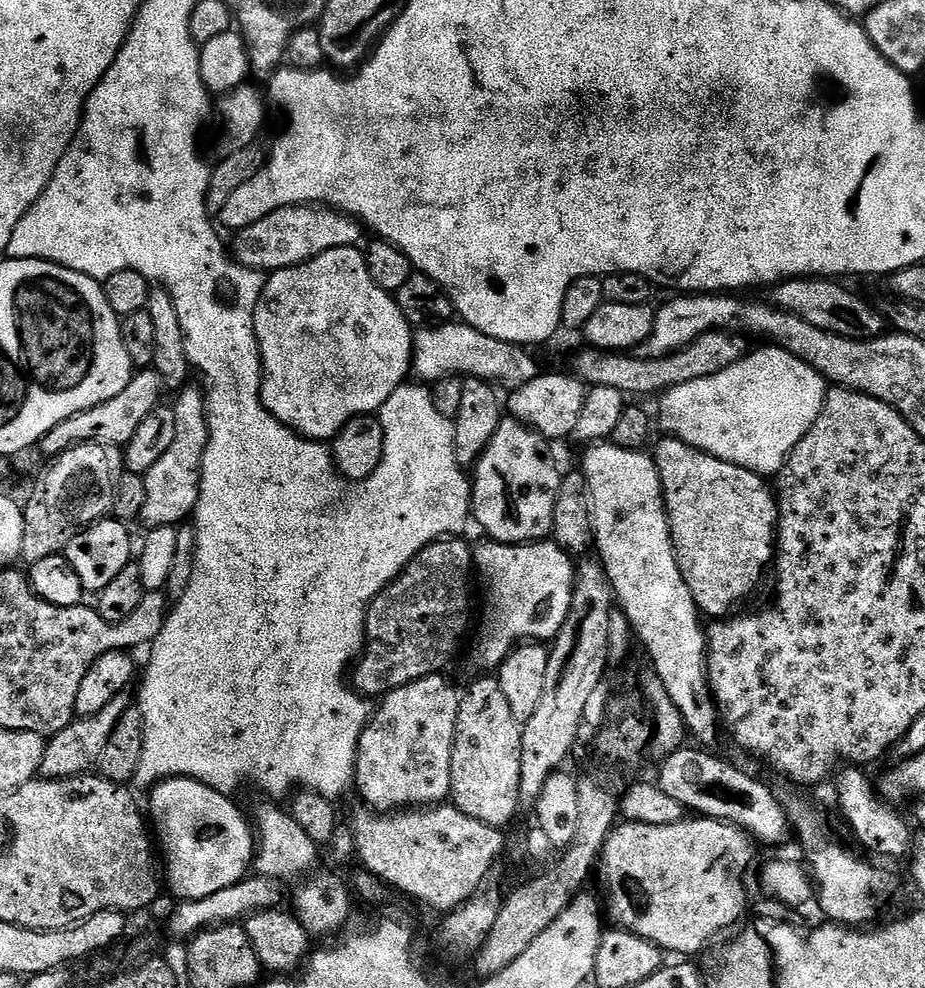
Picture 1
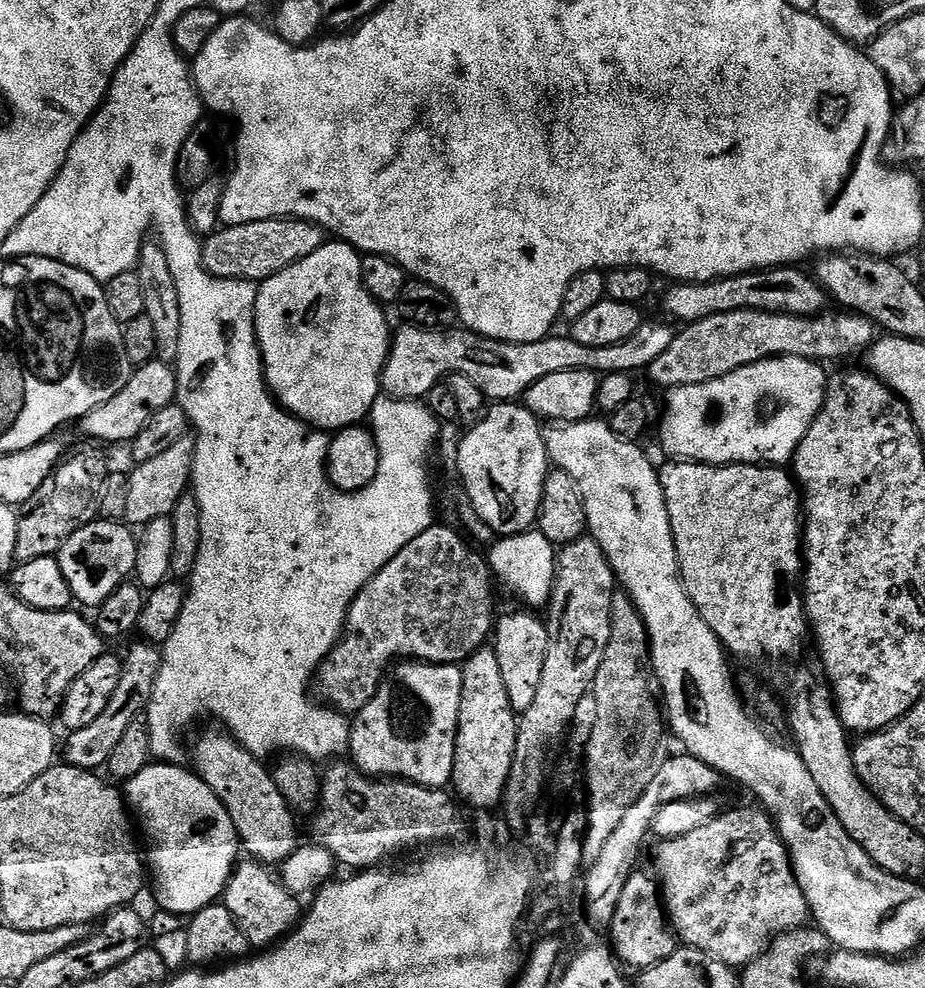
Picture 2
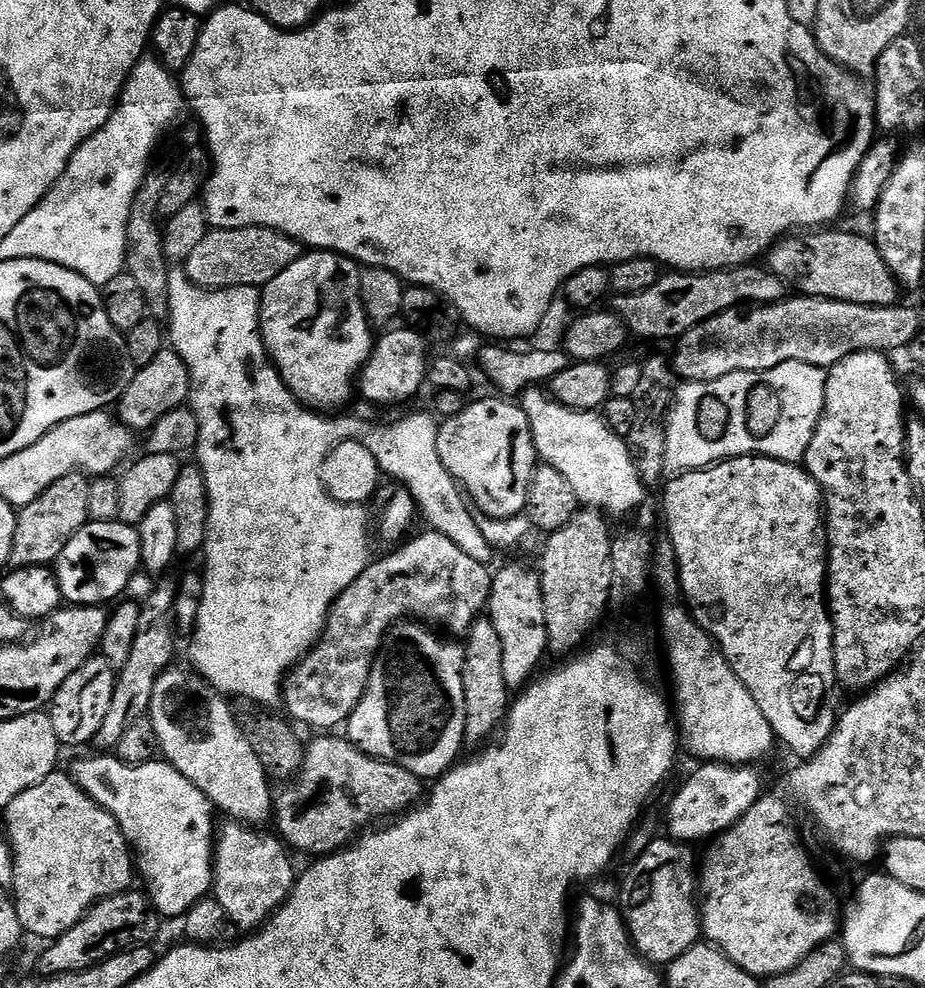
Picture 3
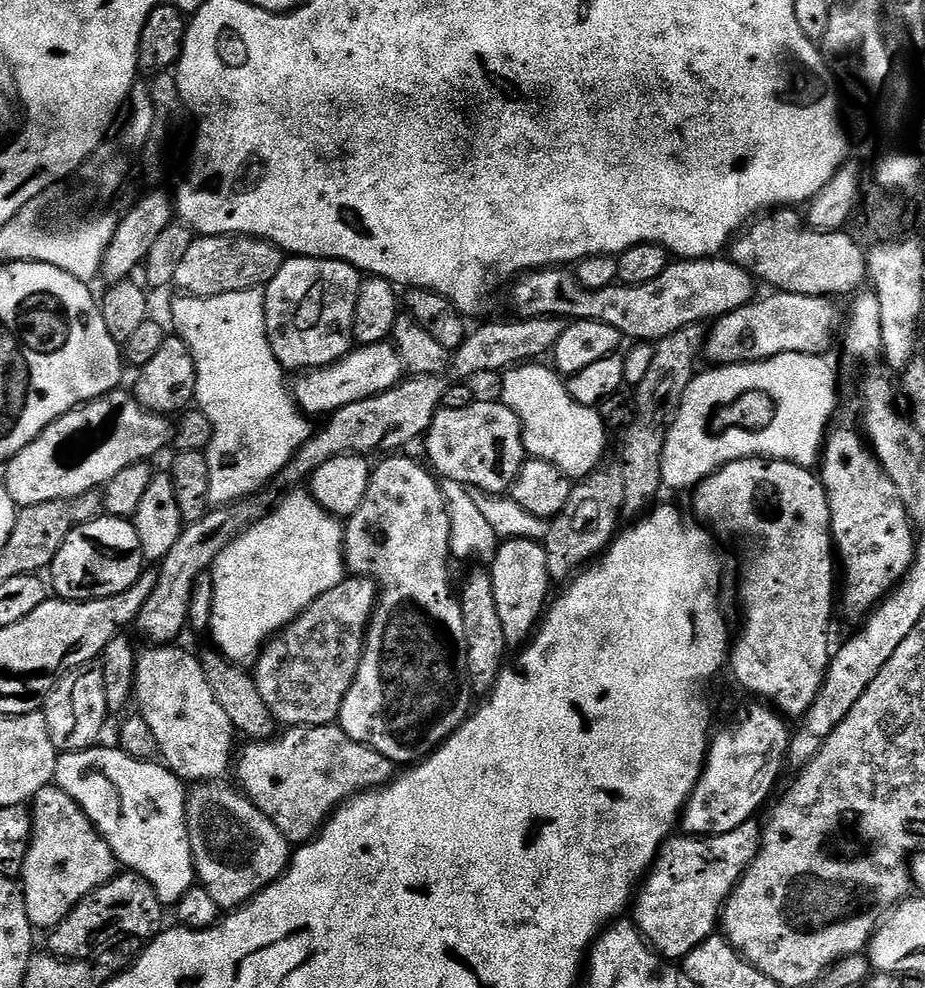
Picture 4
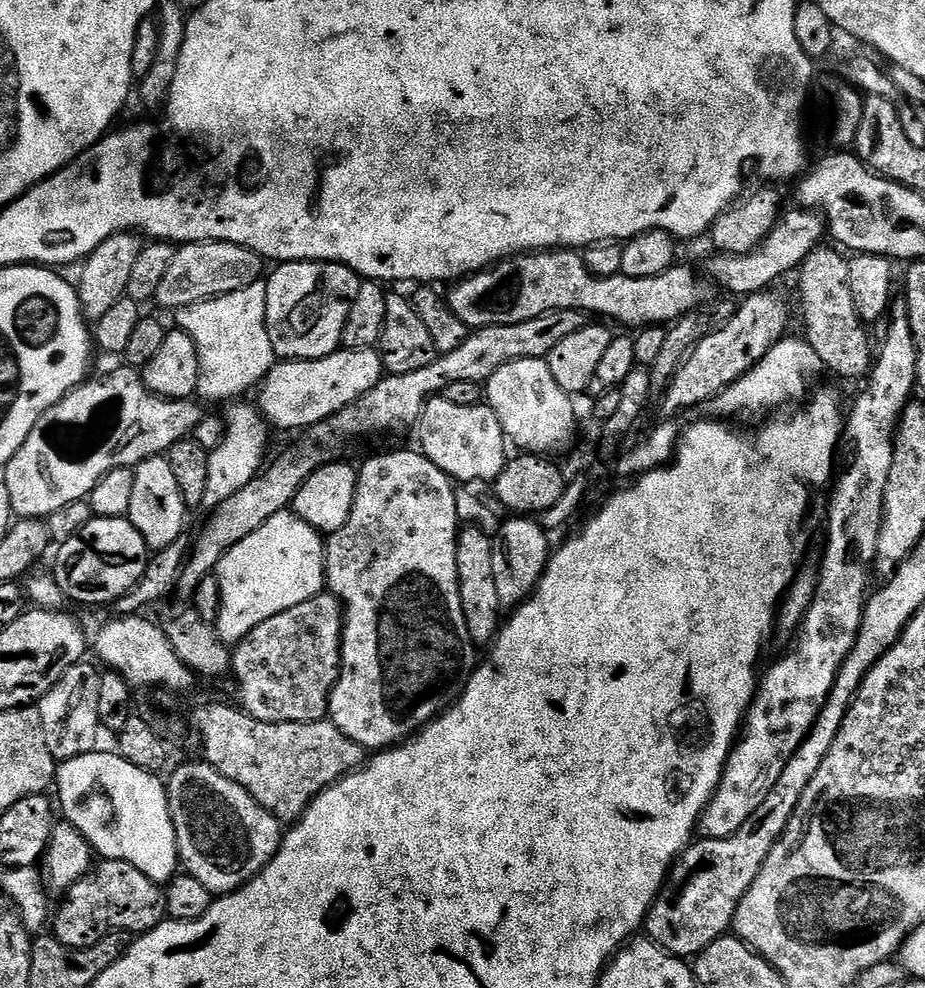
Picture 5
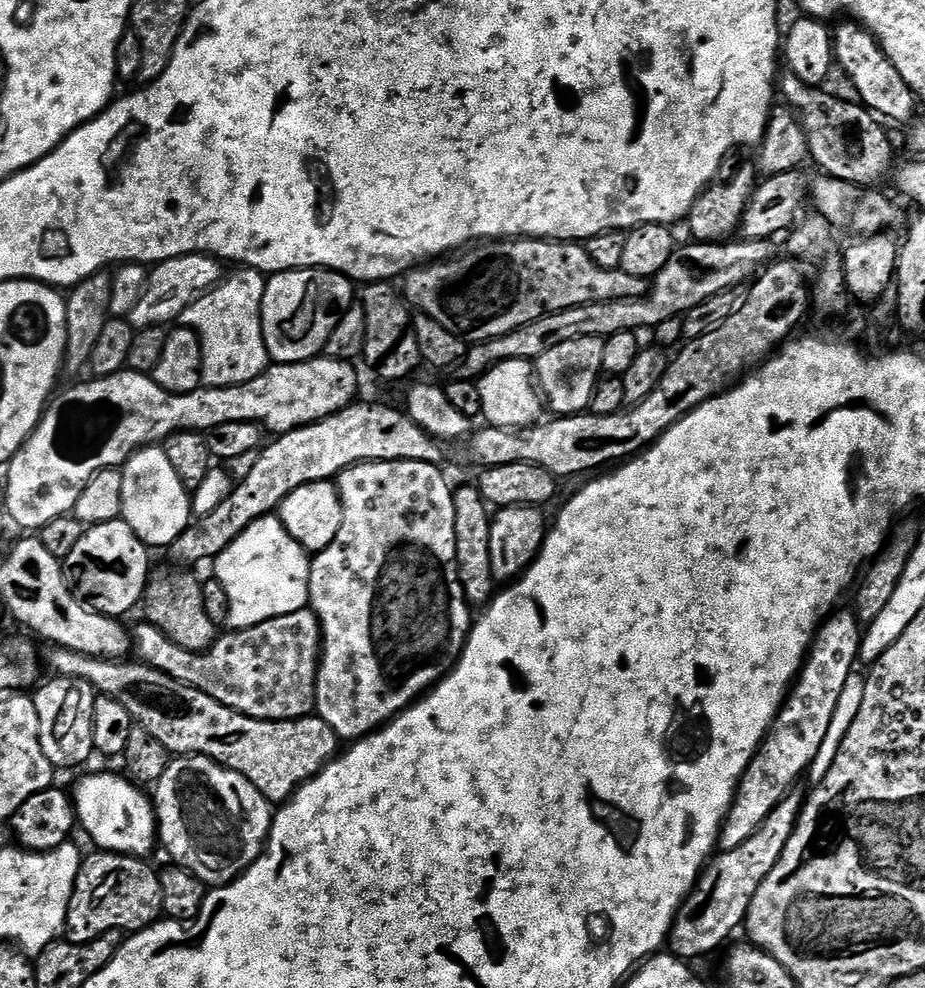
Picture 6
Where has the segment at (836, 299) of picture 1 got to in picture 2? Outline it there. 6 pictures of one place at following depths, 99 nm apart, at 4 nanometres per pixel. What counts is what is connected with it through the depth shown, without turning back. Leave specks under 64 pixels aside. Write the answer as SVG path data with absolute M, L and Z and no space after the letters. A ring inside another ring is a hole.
M781 266L766 268L755 272L747 272L741 276L727 276L725 280L711 280L705 284L673 283L672 288L664 296L664 312L673 321L681 320L681 325L687 326L702 318L710 318L714 314L730 314L734 310L753 308L756 312L781 312L787 316L818 316L829 307L830 297L811 275L803 272L800 266Z

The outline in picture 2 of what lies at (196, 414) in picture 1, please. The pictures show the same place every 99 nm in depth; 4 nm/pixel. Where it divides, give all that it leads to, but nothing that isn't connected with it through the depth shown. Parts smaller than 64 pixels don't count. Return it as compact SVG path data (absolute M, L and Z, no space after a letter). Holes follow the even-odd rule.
M186 435L171 450L165 450L163 454L158 454L158 458L150 458L150 462L142 462L131 469L133 472L128 476L130 495L124 515L124 520L129 525L143 526L152 520L171 517L178 502L189 491L195 453L195 439L191 435Z

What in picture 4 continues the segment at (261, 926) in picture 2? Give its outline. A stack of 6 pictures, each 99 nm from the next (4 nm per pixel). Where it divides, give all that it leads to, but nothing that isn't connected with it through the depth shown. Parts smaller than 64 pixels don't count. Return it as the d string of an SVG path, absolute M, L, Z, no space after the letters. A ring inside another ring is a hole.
M196 782L187 789L186 830L199 887L204 888L222 910L235 910L284 875L290 859L290 845L286 838L282 838L282 830L278 830L258 806L251 804L243 792L226 785L224 782Z

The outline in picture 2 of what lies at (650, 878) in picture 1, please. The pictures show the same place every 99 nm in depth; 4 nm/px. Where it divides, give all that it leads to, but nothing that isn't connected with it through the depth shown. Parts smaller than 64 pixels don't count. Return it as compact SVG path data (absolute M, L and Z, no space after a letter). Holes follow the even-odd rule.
M753 806L753 808L736 808L733 812L721 811L719 816L706 822L706 826L698 826L698 830L694 830L691 834L682 834L682 838L674 838L673 840L660 840L657 845L656 864L664 871L662 899L672 931L687 947L702 950L712 957L717 965L729 964L730 967L737 970L743 969L747 964L764 955L776 937L783 935L784 932L792 932L795 928L805 927L809 923L810 911L807 902L804 901L802 886L798 886L796 872L792 869L792 857L788 855L788 847L784 845L784 839L781 838L776 823L763 808Z

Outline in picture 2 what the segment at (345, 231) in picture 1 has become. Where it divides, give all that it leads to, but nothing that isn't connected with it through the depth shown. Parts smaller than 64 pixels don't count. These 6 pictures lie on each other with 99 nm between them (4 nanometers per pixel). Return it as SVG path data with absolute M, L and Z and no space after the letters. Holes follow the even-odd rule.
M267 220L242 226L224 226L203 241L204 268L227 280L268 280L302 258L310 258L326 242L324 229L308 220Z

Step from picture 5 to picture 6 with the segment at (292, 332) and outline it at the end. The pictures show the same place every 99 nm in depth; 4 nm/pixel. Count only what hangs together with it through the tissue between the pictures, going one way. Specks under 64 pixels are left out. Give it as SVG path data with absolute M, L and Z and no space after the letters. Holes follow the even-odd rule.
M299 268L293 272L277 272L267 277L264 285L264 297L262 298L262 310L260 317L262 318L262 338L266 342L266 350L268 351L269 361L278 364L297 364L298 362L306 362L314 360L324 351L324 344L330 338L330 333L334 330L334 326L338 326L338 322L342 318L342 314L346 314L346 310L353 307L354 304L354 284L347 276L343 276L340 272L335 272L333 268Z

